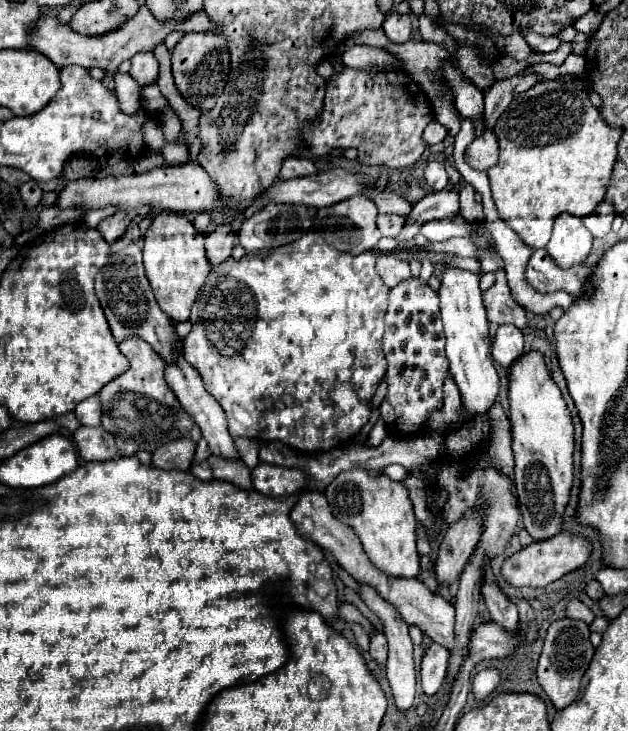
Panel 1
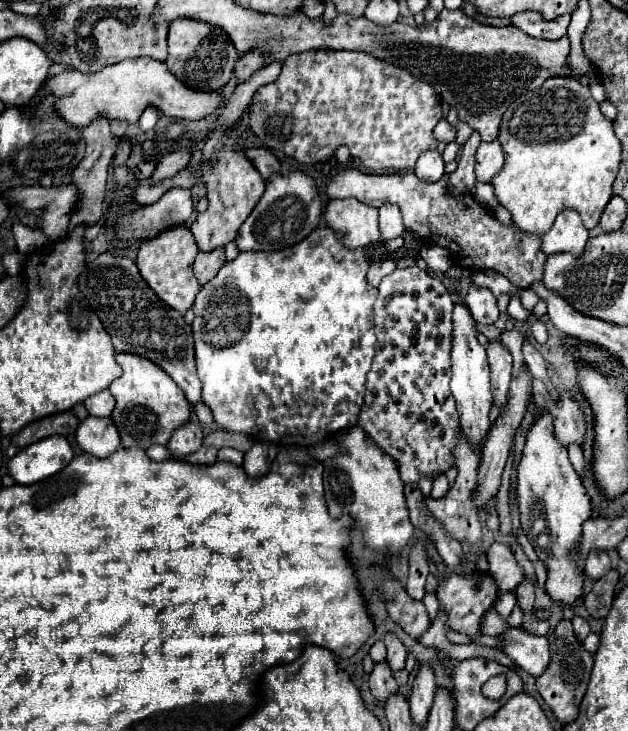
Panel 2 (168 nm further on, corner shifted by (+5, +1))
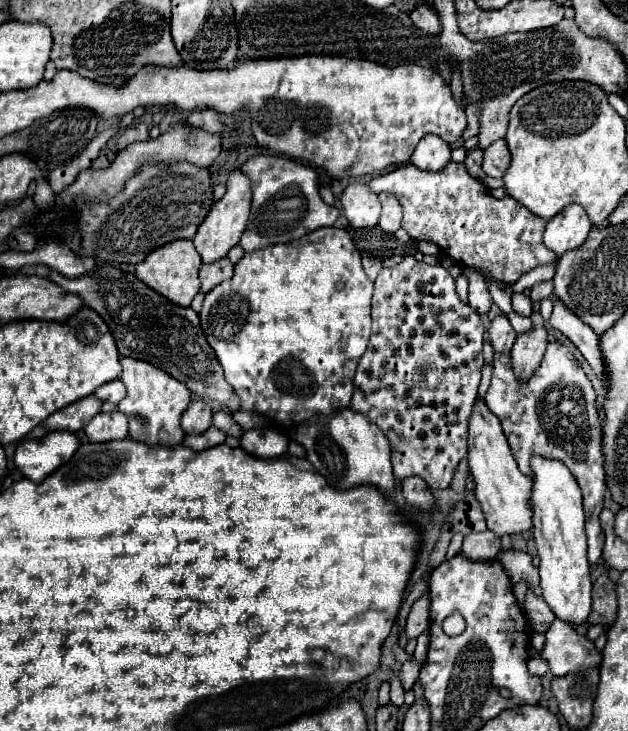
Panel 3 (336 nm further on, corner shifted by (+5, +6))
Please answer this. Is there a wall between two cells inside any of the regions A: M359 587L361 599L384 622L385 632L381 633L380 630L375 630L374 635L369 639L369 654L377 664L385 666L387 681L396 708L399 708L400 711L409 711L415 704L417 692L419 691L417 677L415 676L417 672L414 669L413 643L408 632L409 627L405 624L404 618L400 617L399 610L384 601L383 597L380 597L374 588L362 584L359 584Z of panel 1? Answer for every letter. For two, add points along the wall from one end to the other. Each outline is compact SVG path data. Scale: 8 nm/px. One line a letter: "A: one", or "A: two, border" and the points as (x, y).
A: two, border (382, 634), (385, 636), (388, 650), (387, 659), (384, 662), (385, 665)

